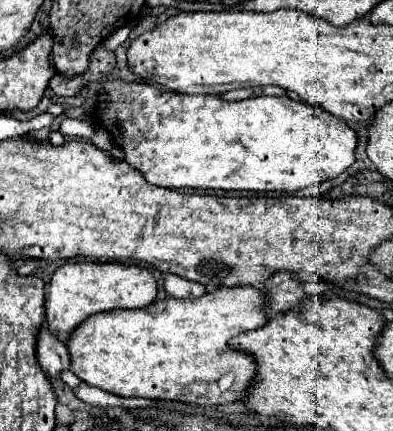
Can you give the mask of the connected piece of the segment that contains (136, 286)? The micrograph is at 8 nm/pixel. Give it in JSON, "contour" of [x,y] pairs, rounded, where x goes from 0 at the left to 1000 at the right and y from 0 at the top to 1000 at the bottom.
{"contour":[[[168,608],[137,631],[127,650],[117,691],[117,747],[127,770],[168,798],[183,770],[224,733],[270,719],[351,719],[387,705],[392,691],[397,650],[361,617],[290,608]]]}

